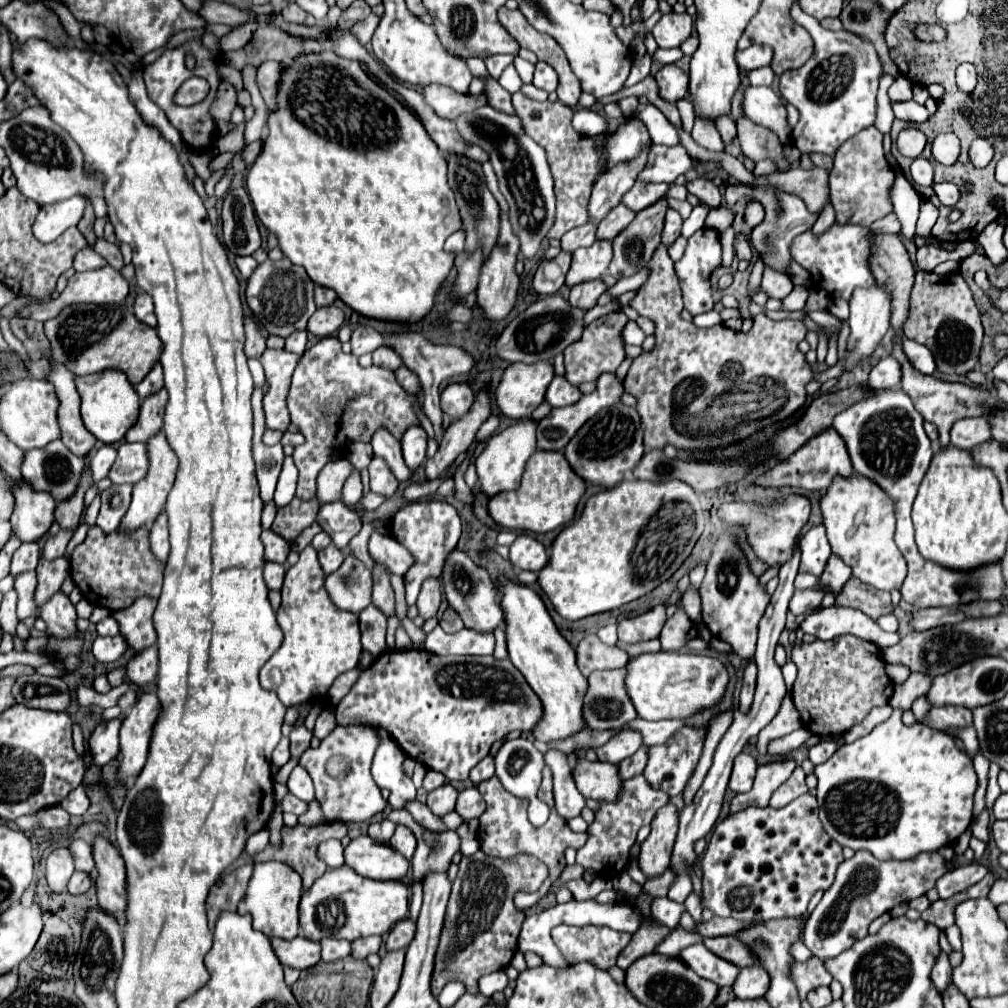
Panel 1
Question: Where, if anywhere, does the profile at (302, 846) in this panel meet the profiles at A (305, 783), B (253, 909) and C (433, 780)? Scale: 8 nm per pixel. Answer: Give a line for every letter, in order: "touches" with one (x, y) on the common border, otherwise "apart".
A: apart
B: touches (288, 866)
C: apart

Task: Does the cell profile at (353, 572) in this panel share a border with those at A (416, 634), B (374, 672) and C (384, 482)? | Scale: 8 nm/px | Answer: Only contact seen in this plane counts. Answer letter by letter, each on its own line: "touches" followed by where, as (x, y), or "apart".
A: apart
B: apart
C: apart

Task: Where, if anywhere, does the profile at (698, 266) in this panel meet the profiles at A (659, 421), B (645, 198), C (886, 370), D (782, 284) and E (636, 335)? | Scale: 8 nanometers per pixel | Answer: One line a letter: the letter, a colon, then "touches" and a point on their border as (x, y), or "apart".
A: touches (680, 286)
B: apart
C: apart
D: apart
E: apart

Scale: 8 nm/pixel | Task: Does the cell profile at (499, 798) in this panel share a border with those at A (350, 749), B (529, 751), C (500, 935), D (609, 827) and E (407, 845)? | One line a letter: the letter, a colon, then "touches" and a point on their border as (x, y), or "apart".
A: apart
B: touches (508, 789)
C: touches (517, 855)
D: touches (586, 841)
E: apart

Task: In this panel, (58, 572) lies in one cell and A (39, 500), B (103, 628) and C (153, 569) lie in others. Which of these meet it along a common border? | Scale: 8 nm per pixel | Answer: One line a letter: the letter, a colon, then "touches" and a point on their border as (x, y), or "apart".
A: apart
B: apart
C: touches (69, 568)

